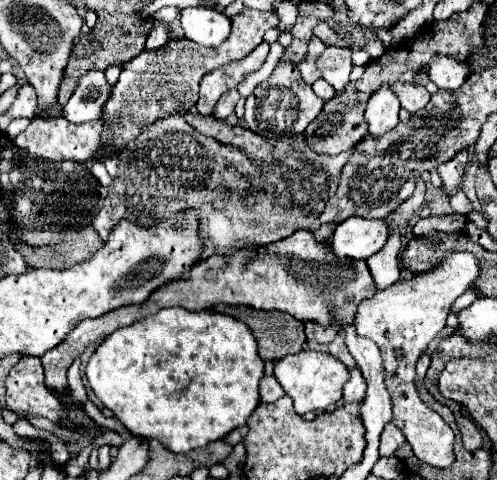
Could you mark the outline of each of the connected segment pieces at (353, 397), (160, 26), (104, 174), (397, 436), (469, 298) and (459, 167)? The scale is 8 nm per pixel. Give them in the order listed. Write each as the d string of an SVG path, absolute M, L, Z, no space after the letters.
M349 368L349 382L343 386L343 400L345 402L359 402L365 396L365 380L357 368Z
M155 22L155 32L151 32L151 36L145 42L145 50L159 50L169 38L167 38L167 24L163 22Z
M94 159L88 162L87 167L102 186L110 187L113 184L113 179L110 177L104 164L100 160Z
M389 422L389 424L383 428L383 434L381 434L379 454L381 454L381 456L393 456L395 450L397 450L403 442L405 442L403 432L401 432L393 422Z
M470 287L461 296L459 296L453 303L450 313L458 313L467 306L469 306L474 300L478 298L475 290Z
M459 152L453 160L449 160L447 164L441 164L437 170L439 170L439 176L441 176L441 192L445 192L447 196L451 196L451 192L461 184L463 180L463 172L465 172L465 166L467 166L469 158L467 158L467 152Z

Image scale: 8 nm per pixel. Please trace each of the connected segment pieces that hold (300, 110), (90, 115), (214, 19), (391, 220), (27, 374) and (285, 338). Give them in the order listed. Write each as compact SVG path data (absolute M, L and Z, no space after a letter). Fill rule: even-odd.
M281 62L269 80L261 82L245 100L245 122L247 128L267 140L277 140L283 136L301 134L311 120L321 112L323 100L315 96L309 84L303 82L297 66Z
M87 72L81 80L69 102L63 106L63 116L73 124L83 124L97 120L101 116L101 108L111 94L111 86L107 84L103 72Z
M203 6L183 8L181 26L185 38L209 48L217 48L219 44L223 44L223 40L227 40L231 32L231 18L225 16L223 12L209 10Z
M389 212L385 218L387 226L389 226L389 236L385 246L367 260L367 266L373 274L375 286L377 290L391 286L399 280L399 250L401 250L401 234L397 230L397 222L399 222L399 212Z
M23 356L7 376L7 408L23 418L45 416L53 422L65 422L67 410L47 392L43 384L43 366L35 356Z
M215 306L213 312L225 312L227 316L233 316L249 326L253 332L259 356L263 360L279 360L287 354L297 354L303 350L305 344L305 330L303 322L291 318L285 312L263 312L253 308L241 308L239 306Z

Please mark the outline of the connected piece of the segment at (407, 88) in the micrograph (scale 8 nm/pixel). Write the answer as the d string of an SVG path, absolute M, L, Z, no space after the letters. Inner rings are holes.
M393 84L391 90L399 96L399 104L401 108L405 108L409 114L419 112L421 108L425 108L425 88L423 86L415 86L415 84Z

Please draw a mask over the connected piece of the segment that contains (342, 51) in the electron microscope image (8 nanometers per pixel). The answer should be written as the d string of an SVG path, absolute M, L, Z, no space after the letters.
M329 46L319 58L319 68L323 70L323 78L333 86L333 90L337 94L343 92L349 84L349 72L353 68L351 50L341 46Z

